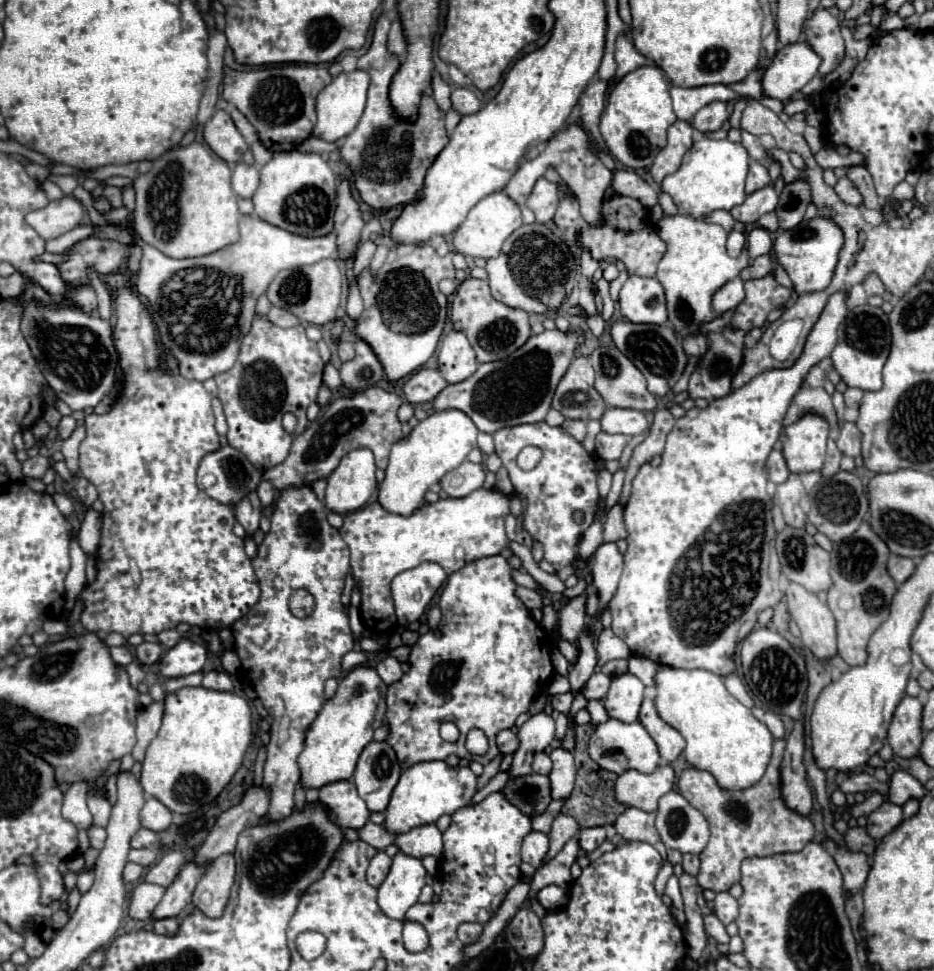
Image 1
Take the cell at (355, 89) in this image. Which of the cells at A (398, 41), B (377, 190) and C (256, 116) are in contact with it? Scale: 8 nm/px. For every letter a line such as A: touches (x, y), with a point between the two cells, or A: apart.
A: apart
B: touches (365, 102)
C: touches (315, 105)

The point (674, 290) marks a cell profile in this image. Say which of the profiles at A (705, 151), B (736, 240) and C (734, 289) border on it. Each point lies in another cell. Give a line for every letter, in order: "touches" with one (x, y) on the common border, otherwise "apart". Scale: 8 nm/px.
A: touches (690, 215)
B: touches (726, 250)
C: touches (717, 289)

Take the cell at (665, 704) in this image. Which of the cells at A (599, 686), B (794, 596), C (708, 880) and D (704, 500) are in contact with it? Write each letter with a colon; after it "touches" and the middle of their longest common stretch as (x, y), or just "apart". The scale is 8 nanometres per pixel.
A: apart
B: apart
C: touches (735, 789)
D: touches (692, 669)

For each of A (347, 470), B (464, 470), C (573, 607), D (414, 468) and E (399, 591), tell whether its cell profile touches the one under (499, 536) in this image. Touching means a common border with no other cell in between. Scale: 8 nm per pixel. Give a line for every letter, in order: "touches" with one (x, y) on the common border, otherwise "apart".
A: touches (358, 509)
B: touches (464, 496)
C: apart
D: touches (397, 513)
E: touches (404, 571)

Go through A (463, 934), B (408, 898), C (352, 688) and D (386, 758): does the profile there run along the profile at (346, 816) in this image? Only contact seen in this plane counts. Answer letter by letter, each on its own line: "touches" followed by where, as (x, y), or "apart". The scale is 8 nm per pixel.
A: apart
B: apart
C: touches (334, 781)
D: touches (360, 795)

